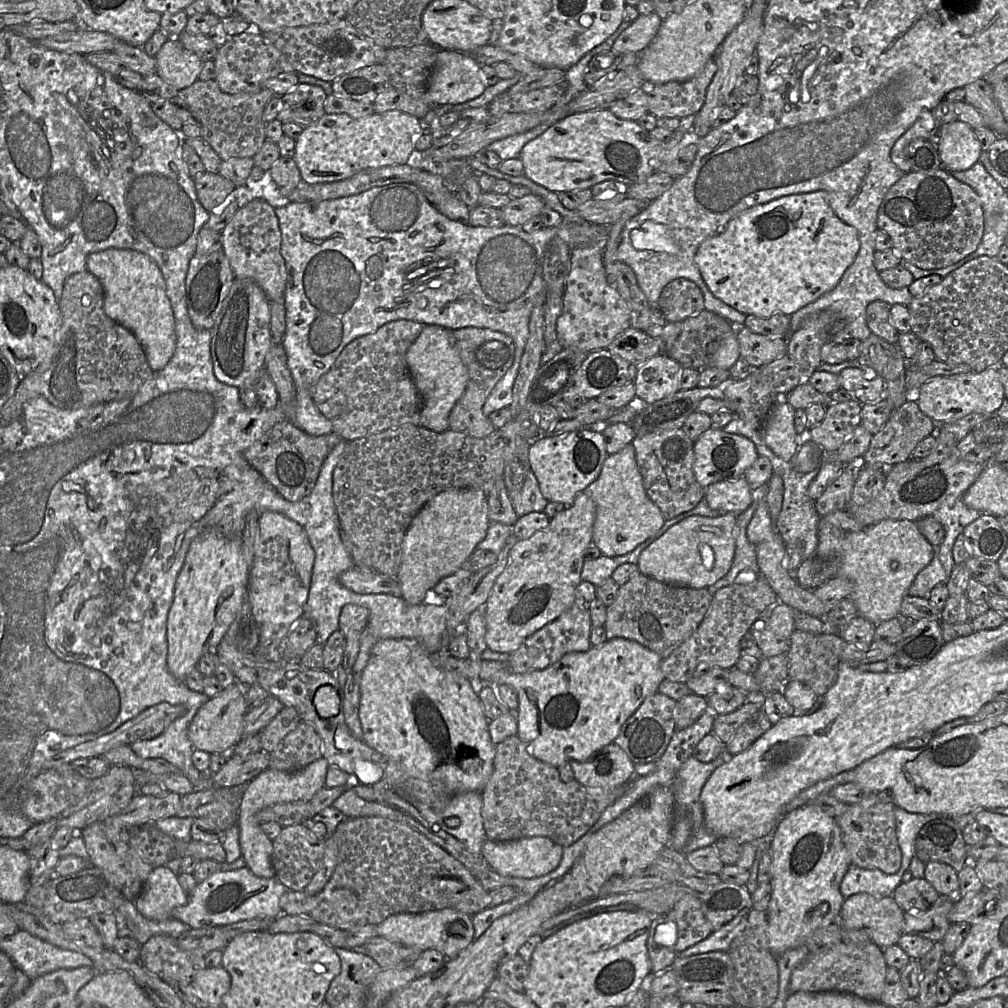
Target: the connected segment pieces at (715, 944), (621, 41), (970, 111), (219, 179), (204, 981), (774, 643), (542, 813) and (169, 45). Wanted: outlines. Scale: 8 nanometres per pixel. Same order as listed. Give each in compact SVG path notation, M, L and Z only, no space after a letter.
M737 915L721 929L713 931L706 939L679 952L677 958L686 958L713 951L728 952L732 941L745 930L746 926L746 915Z
M653 12L639 15L615 40L611 51L615 56L627 52L641 53L656 36L662 20Z
M945 98L931 111L939 128L953 121L961 121L973 129L986 127L982 115L966 101L952 102Z
M207 171L194 177L197 198L209 212L215 213L224 206L224 201L236 186L219 173Z
M223 966L205 967L195 976L193 984L201 992L200 1005L221 1007L222 997L231 987L231 976Z
M779 603L769 606L754 622L749 632L753 635L764 657L786 654L795 627L795 611L790 606Z
M517 735L511 736L496 745L494 770L481 792L483 826L489 840L507 842L521 838L546 837L567 847L585 835L602 813L623 796L626 790L627 785L613 790L584 787L575 779L565 783L560 779L558 768L534 758Z
M169 38L155 55L156 74L182 90L198 80L203 62L175 38Z

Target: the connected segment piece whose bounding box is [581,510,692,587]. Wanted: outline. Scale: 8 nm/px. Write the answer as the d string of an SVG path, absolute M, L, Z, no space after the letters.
M691 511L678 515L675 518L665 520L662 528L655 535L639 544L633 551L622 556L607 557L603 554L594 560L585 560L581 571L581 580L590 582L596 587L601 586L607 579L611 578L614 570L625 563L636 564L641 552L654 540L665 533L671 526L691 516Z

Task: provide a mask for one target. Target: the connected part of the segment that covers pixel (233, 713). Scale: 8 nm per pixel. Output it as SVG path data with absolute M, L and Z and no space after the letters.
M235 683L203 704L188 727L188 737L194 748L209 754L228 754L243 739L244 720L248 702L244 690Z

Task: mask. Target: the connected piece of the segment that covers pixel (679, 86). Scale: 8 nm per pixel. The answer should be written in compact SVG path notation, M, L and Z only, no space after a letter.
M714 54L702 71L690 80L649 85L646 87L649 113L657 118L684 119L694 116L702 108L707 88L717 68Z

